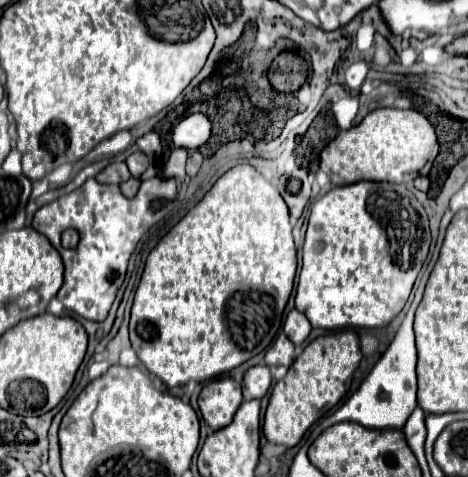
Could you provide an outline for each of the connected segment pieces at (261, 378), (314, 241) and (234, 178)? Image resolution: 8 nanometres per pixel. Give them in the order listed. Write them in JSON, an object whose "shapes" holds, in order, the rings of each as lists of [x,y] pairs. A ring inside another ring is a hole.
{"shapes":[[[[254,365],[246,371],[244,377],[244,387],[242,387],[242,395],[246,401],[250,399],[260,399],[266,395],[266,391],[270,389],[272,377],[270,377],[270,369],[266,365]]],[[[358,181],[332,187],[312,203],[296,309],[320,329],[386,327],[408,301],[428,249],[426,211],[404,185]]],[[[236,165],[232,169],[228,169],[214,185],[212,189],[196,203],[194,209],[190,209],[158,243],[156,247],[150,251],[146,265],[144,265],[144,273],[140,279],[140,285],[136,289],[134,295],[134,303],[132,303],[132,317],[130,317],[130,341],[132,341],[132,349],[136,351],[138,359],[144,363],[144,367],[154,373],[156,377],[160,377],[168,387],[176,387],[176,385],[186,385],[188,381],[208,381],[212,377],[218,377],[226,371],[232,371],[234,367],[242,365],[244,361],[248,361],[250,357],[258,355],[260,351],[264,351],[278,335],[278,329],[282,325],[282,313],[284,307],[288,303],[288,297],[292,293],[292,285],[294,285],[294,275],[296,275],[296,247],[292,241],[292,225],[288,219],[288,207],[282,199],[282,195],[278,193],[278,189],[262,177],[262,173],[258,173],[252,165]]]]}

